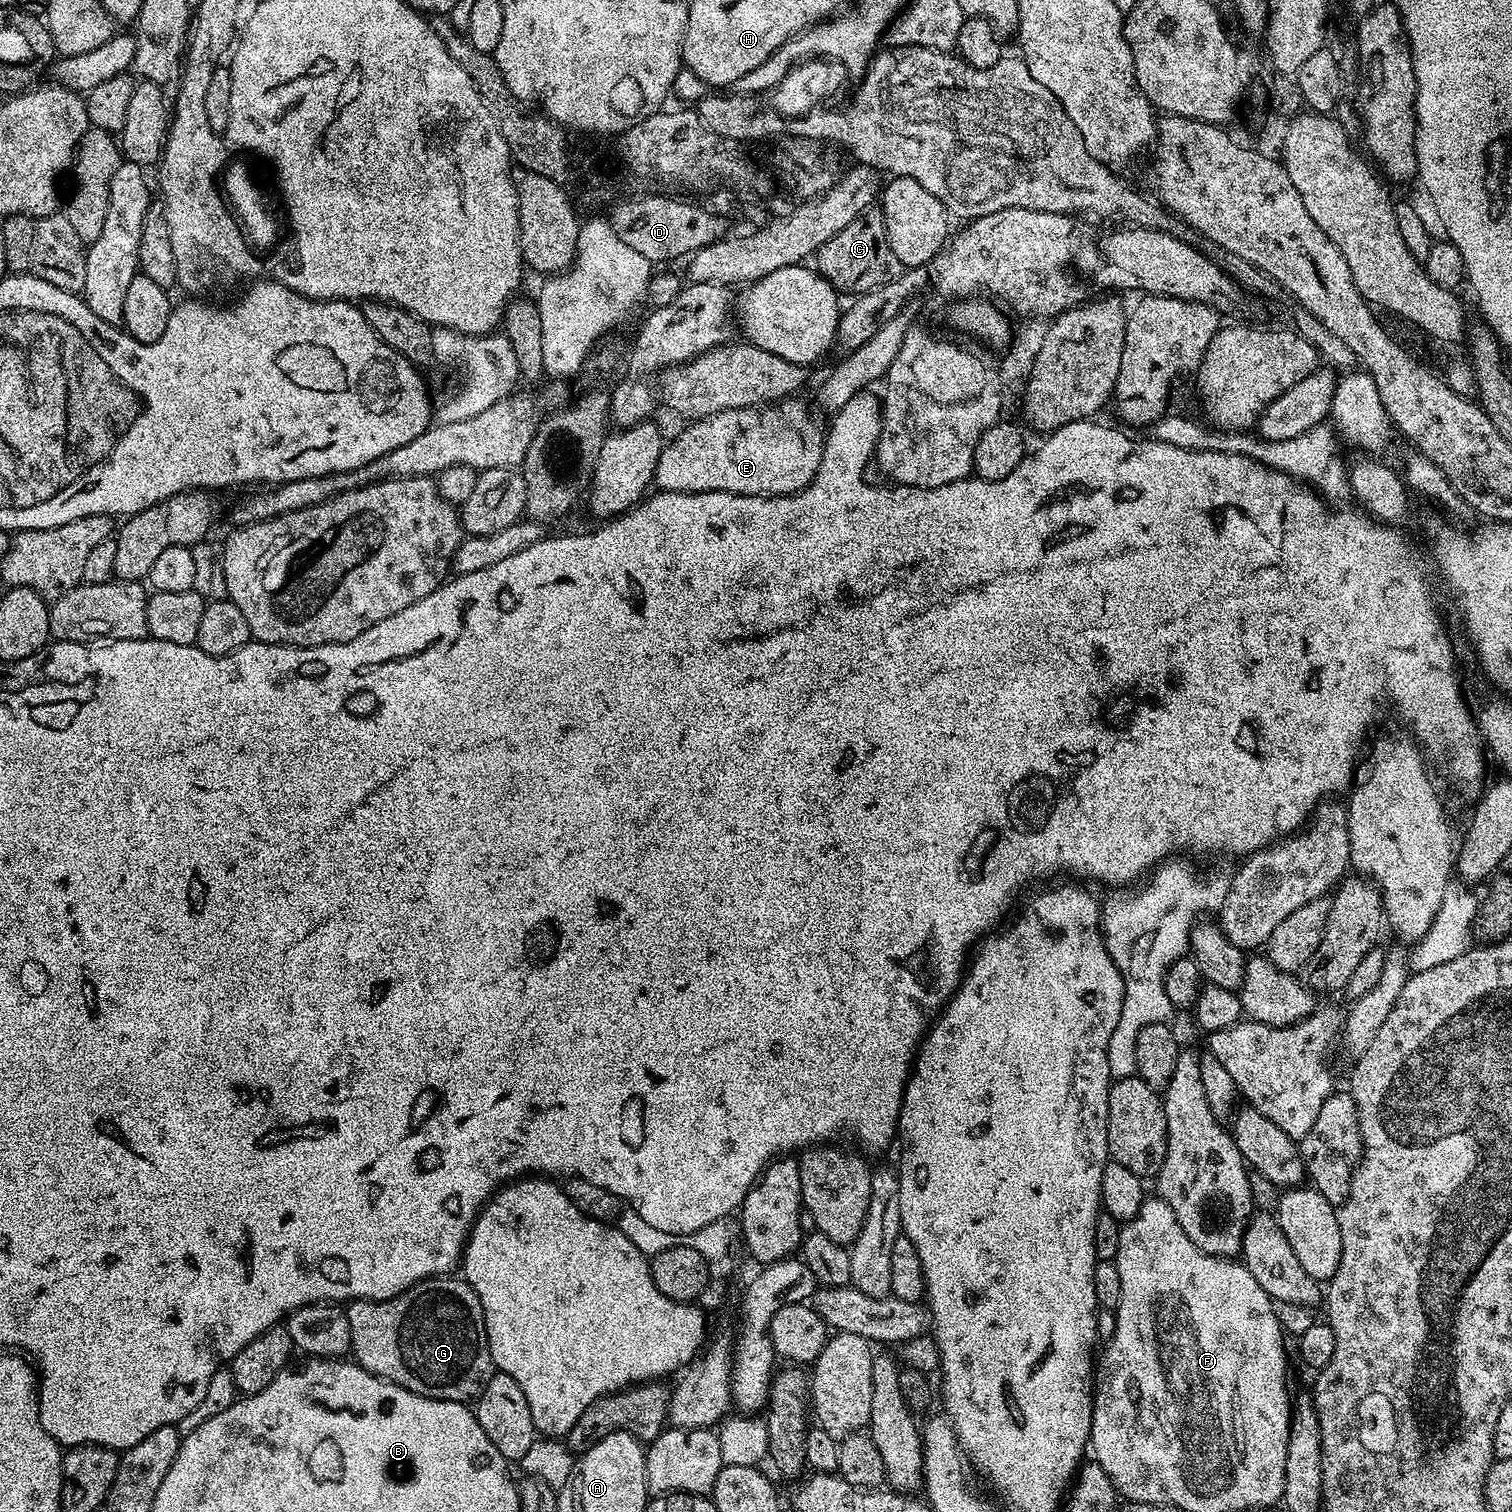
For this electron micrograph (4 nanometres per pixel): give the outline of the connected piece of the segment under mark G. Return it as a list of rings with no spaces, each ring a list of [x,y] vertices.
[[[433,1278],[431,1280],[422,1280],[415,1284],[414,1287],[406,1289],[400,1296],[394,1297],[393,1300],[354,1300],[347,1305],[346,1311],[348,1321],[350,1322],[350,1342],[352,1343],[351,1355],[355,1363],[360,1364],[370,1374],[380,1376],[383,1380],[394,1382],[406,1390],[410,1390],[419,1396],[429,1396],[432,1400],[449,1400],[450,1402],[475,1401],[481,1394],[485,1386],[490,1382],[494,1374],[494,1365],[490,1346],[488,1345],[488,1335],[484,1325],[484,1311],[478,1302],[478,1294],[470,1287],[468,1281],[463,1278]]]

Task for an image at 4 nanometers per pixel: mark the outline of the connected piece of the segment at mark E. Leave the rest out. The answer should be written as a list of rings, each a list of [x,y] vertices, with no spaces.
[[[785,398],[779,402],[773,402],[767,406],[754,408],[739,408],[738,410],[726,410],[713,416],[707,416],[704,420],[693,420],[677,434],[673,440],[665,443],[662,454],[658,458],[658,466],[654,477],[654,484],[662,492],[733,492],[743,496],[792,496],[795,492],[801,492],[808,487],[808,483],[816,476],[818,466],[824,457],[825,429],[808,413],[806,405],[800,398]]]

